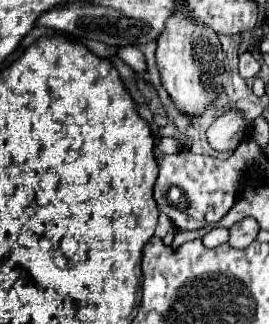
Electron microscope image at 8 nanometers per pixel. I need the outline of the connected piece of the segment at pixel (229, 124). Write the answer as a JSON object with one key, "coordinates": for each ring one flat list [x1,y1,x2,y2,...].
{"coordinates":[[229,109,225,115,217,117,213,125,207,129,207,141,215,151,231,151,235,149,247,131,245,115,241,109]]}

